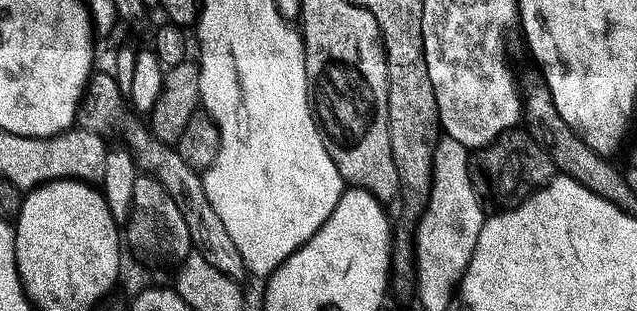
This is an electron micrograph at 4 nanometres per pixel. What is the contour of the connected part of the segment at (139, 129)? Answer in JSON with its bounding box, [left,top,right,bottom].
[123,122,247,283]

